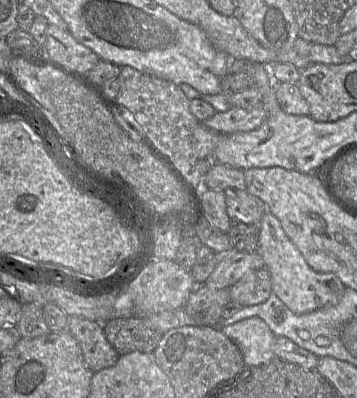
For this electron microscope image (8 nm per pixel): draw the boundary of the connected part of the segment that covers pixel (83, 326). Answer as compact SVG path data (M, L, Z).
M70 316L67 330L78 341L87 367L93 372L117 362L120 355L106 338L101 322Z

